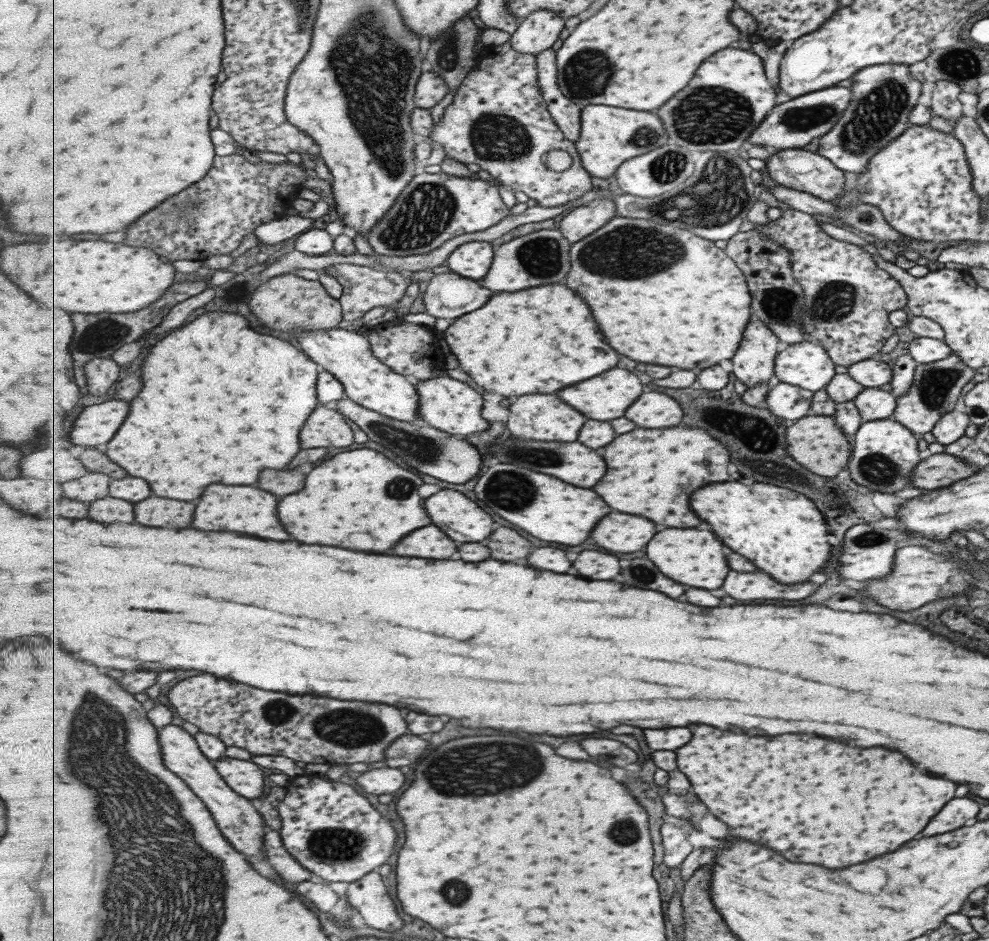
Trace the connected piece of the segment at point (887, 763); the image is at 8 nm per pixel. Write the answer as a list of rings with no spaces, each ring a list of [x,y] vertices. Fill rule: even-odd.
[[[703,724],[693,730],[693,740],[679,748],[677,754],[679,770],[689,776],[695,792],[709,810],[729,828],[735,828],[731,834],[761,842],[789,860],[819,864],[833,870],[893,852],[921,832],[929,818],[953,798],[955,790],[955,784],[949,780],[923,776],[899,752],[883,748],[859,750],[809,734],[747,736]]]

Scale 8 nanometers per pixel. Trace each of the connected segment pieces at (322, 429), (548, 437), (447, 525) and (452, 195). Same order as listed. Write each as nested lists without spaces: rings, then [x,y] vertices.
[[[315,408],[307,428],[303,428],[303,448],[348,448],[352,444],[357,444],[354,429],[341,411]]]
[[[531,394],[521,396],[510,406],[507,431],[521,440],[543,440],[543,442],[575,442],[579,440],[579,432],[585,426],[585,416],[571,408],[569,404],[561,402],[555,394]]]
[[[441,490],[427,500],[433,524],[457,542],[483,542],[495,528],[495,518],[457,490]]]
[[[420,171],[411,180],[409,186],[403,190],[402,196],[397,200],[395,207],[391,208],[377,227],[369,232],[368,240],[378,254],[387,256],[413,256],[415,254],[429,254],[441,248],[445,242],[457,235],[483,232],[502,222],[510,214],[510,208],[502,200],[500,187],[491,185],[489,181],[459,177],[440,173],[430,174]]]

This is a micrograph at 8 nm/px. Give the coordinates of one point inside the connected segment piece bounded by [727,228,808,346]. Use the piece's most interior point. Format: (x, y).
(779, 299)

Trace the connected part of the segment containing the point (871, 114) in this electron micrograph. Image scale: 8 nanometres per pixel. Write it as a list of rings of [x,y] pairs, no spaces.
[[[879,64],[863,68],[851,77],[853,84],[849,88],[852,100],[841,113],[837,122],[834,122],[834,126],[823,137],[819,138],[815,153],[826,157],[828,161],[831,161],[831,164],[843,172],[853,172],[857,175],[865,172],[871,156],[887,146],[891,140],[900,136],[909,127],[908,114],[916,106],[922,79],[917,75],[911,75],[908,70],[908,66],[903,64]]]

